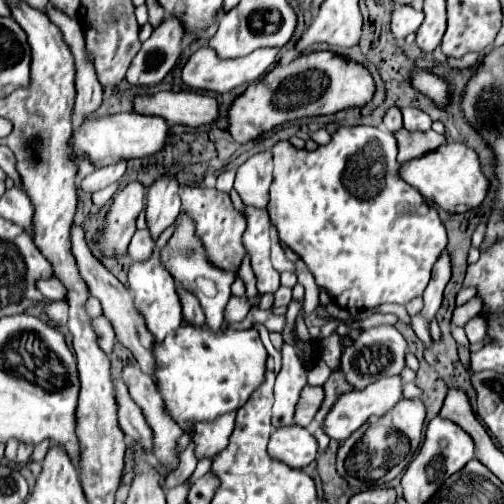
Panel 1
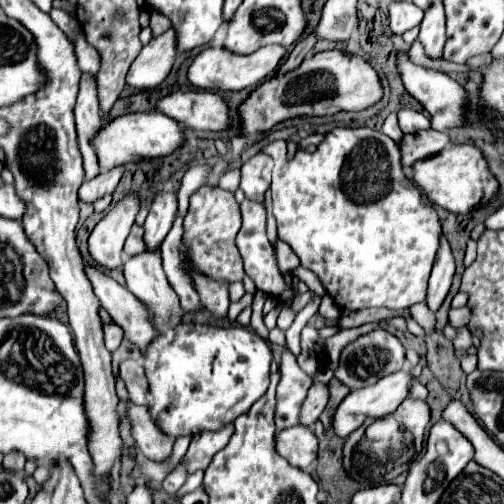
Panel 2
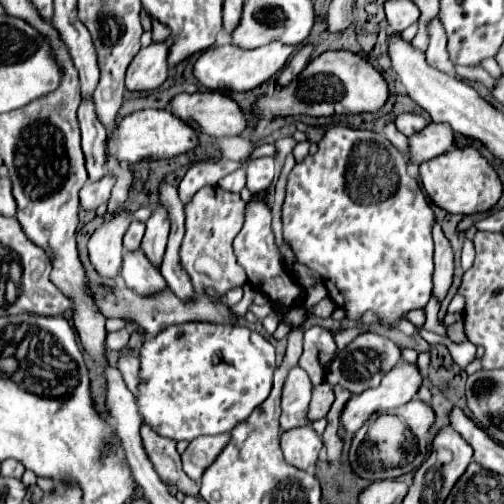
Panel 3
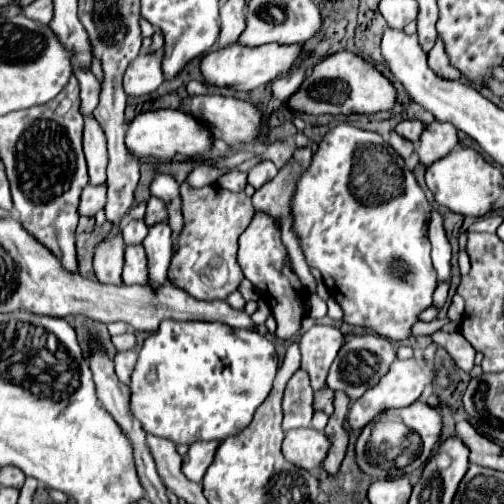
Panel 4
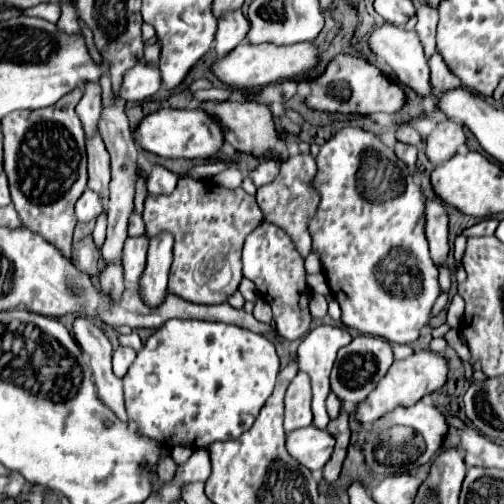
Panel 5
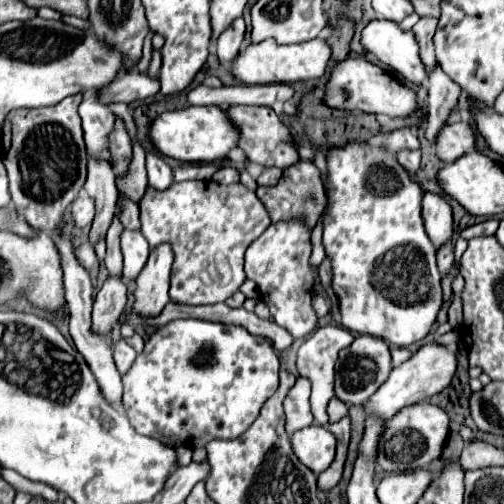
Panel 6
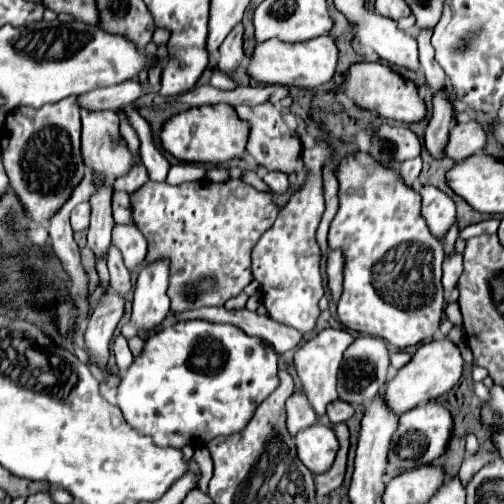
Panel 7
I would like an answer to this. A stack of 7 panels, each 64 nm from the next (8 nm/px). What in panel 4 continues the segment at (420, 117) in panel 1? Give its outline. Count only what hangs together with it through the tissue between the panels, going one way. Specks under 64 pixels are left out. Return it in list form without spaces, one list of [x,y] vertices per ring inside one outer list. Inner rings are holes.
[[[402,120],[396,126],[396,132],[412,142],[416,142],[420,138],[420,132],[424,130],[424,124],[420,120]]]

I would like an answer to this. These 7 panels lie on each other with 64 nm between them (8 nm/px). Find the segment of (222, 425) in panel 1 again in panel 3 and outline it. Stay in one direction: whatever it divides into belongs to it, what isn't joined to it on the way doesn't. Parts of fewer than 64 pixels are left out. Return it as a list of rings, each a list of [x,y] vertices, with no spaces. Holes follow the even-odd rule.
[[[228,432],[220,436],[198,436],[196,440],[192,440],[186,452],[182,454],[184,472],[192,480],[200,480],[200,476],[204,474],[204,468],[208,468],[212,460],[216,460],[216,456],[224,450],[228,440],[230,440]]]

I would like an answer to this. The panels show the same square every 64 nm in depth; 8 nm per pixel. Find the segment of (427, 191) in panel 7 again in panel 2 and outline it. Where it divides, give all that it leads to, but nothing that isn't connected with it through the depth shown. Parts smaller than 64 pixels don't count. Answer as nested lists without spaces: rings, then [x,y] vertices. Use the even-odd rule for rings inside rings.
[[[442,238],[434,268],[432,268],[432,276],[428,282],[428,296],[426,296],[426,304],[432,312],[436,312],[440,308],[440,304],[444,302],[444,298],[450,290],[450,284],[452,284],[452,276],[454,276],[452,252],[448,248],[448,242]]]

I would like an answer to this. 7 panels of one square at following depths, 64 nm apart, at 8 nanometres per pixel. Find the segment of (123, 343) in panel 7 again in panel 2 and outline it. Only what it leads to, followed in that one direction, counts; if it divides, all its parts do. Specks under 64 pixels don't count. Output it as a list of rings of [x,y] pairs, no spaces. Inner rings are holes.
[[[126,360],[120,364],[120,378],[126,384],[128,396],[134,404],[148,406],[148,378],[144,374],[144,368],[136,360]]]

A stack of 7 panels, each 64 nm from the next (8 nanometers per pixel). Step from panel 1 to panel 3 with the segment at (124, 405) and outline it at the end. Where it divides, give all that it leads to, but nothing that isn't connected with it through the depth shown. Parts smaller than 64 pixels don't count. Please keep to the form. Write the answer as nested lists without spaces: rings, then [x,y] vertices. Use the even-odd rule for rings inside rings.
[[[142,420],[142,428],[140,428],[140,438],[142,438],[144,450],[148,452],[148,458],[152,460],[158,476],[168,484],[176,484],[178,490],[184,490],[186,494],[196,496],[200,486],[184,474],[180,454],[176,452],[176,440],[172,440],[172,438],[168,440],[168,438],[156,434],[152,428],[148,428],[148,424],[144,420]]]

